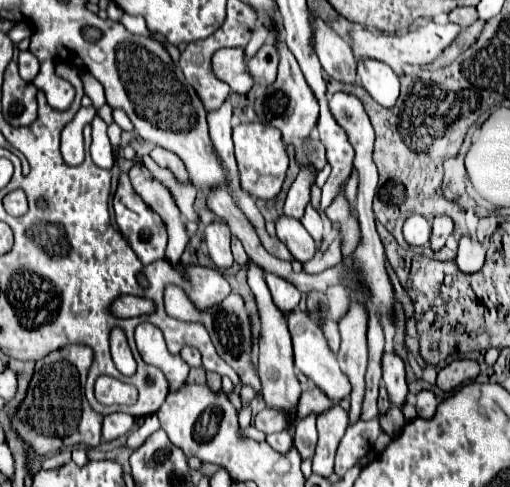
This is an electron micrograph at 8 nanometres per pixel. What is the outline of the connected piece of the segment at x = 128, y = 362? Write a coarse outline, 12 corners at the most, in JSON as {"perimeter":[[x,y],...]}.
{"perimeter":[[119,328],[111,332],[111,354],[121,374],[135,374],[133,354]]}

